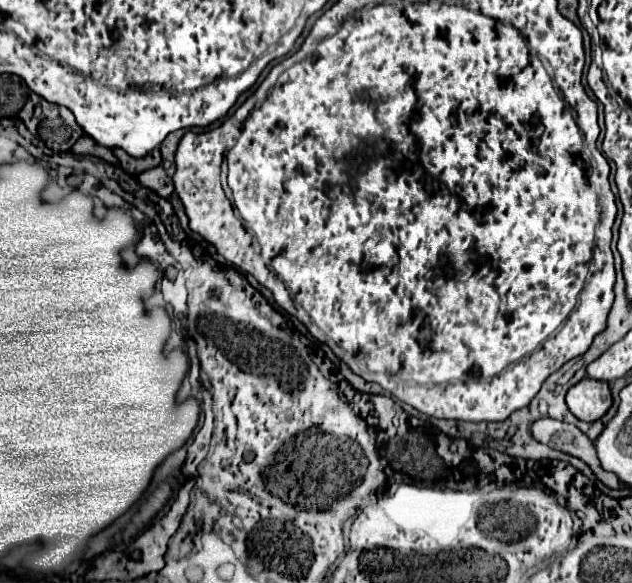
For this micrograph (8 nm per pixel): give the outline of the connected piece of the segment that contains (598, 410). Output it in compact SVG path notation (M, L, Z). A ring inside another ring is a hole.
M584 377L566 395L568 409L582 421L598 421L612 405L612 393L606 381Z

